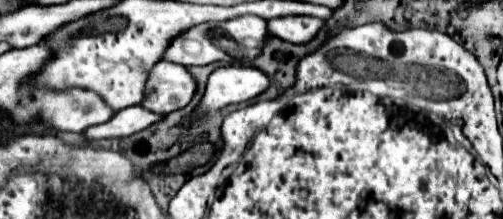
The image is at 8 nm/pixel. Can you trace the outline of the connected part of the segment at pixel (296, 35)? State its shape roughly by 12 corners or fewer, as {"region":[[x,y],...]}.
{"region":[[279,17],[267,21],[283,41],[309,43],[325,25],[317,17]]}

